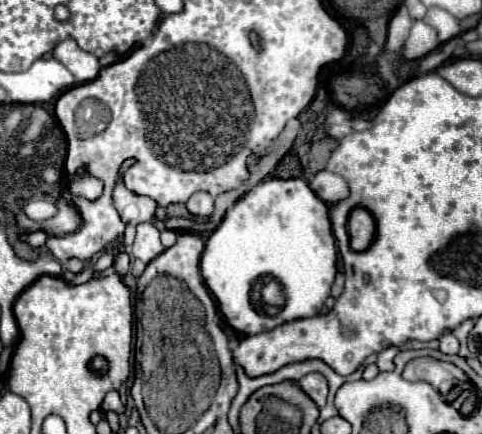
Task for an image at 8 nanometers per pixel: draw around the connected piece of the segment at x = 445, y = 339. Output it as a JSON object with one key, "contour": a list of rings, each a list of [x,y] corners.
{"contour":[[[443,333],[441,337],[439,337],[439,343],[441,343],[441,351],[443,353],[457,353],[459,351],[459,341],[457,341],[457,337],[453,335],[453,333]]]}

